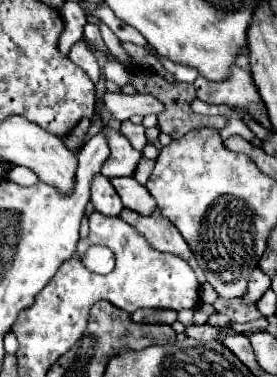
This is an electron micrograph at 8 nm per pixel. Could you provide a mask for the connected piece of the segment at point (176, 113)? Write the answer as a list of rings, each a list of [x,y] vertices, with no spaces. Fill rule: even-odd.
[[[133,68],[131,70],[131,84],[135,86],[135,90],[139,92],[139,94],[151,94],[151,96],[155,96],[159,102],[163,102],[163,106],[165,106],[165,110],[159,114],[159,130],[161,132],[165,132],[165,134],[169,134],[173,140],[175,138],[181,138],[181,136],[185,136],[189,130],[193,130],[193,128],[201,128],[201,126],[213,126],[213,128],[223,128],[225,124],[227,124],[227,120],[223,118],[223,116],[201,116],[201,114],[195,114],[193,110],[191,110],[191,102],[197,98],[197,94],[195,94],[195,86],[193,84],[171,84],[171,82],[167,82],[163,76],[157,76],[157,72],[153,72],[153,70],[147,70],[145,68],[145,74],[143,74],[143,68],[139,70],[139,68]]]

